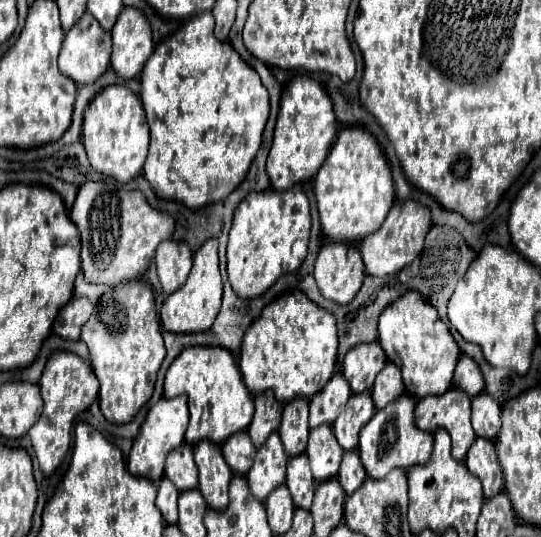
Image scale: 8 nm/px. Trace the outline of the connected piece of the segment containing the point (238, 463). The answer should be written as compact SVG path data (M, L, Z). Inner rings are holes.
M239 431L235 435L231 435L223 445L221 445L223 457L229 463L229 467L239 473L245 475L255 459L255 445L251 443L251 439L247 437L247 431Z

